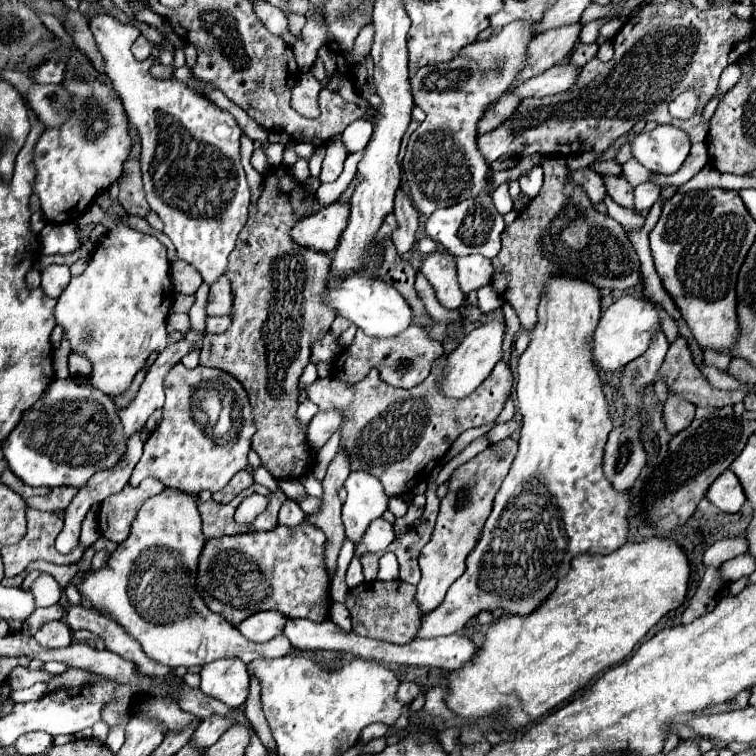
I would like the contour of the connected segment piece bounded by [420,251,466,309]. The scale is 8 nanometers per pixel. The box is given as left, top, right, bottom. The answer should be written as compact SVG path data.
M436 251L426 257L426 263L420 269L424 277L436 291L438 301L446 309L460 309L464 305L466 295L458 291L458 279L454 271L454 257L448 251Z

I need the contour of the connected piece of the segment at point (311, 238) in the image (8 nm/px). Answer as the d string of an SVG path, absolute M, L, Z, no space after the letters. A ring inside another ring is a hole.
M332 203L330 207L324 207L322 211L300 219L290 229L290 237L300 247L332 253L340 241L342 231L346 229L348 215L350 215L348 205Z

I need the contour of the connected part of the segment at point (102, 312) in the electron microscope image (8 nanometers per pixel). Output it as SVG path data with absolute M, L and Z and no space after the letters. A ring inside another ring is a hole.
M114 221L114 227L98 243L86 271L72 277L70 285L62 291L56 305L56 323L64 327L64 333L72 345L72 351L82 351L92 359L90 385L98 387L110 397L124 393L132 377L142 369L152 351L162 351L168 345L166 315L172 305L174 291L170 283L170 261L166 257L166 247L154 237L144 235L122 221Z

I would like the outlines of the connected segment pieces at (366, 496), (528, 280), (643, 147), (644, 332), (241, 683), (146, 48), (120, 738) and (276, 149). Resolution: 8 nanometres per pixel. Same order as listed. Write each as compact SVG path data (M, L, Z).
M364 471L350 473L344 487L348 491L348 499L342 507L342 521L346 527L346 537L356 543L368 525L382 517L382 513L388 509L390 497L384 493L378 479L374 479L374 475L366 475Z
M562 155L542 161L544 185L540 193L520 211L514 223L502 231L502 249L494 257L492 289L508 301L522 323L530 331L536 323L536 307L542 287L550 273L574 275L592 285L612 291L624 291L638 285L638 255L626 237L626 231L610 215L598 213L586 191L568 179L570 169Z
M658 125L652 131L638 133L628 145L632 149L632 157L646 169L672 175L688 157L692 143L682 129Z
M624 295L622 299L614 301L600 315L598 327L592 333L592 359L594 359L594 363L604 371L618 371L618 369L626 367L632 359L640 357L648 349L652 335L658 327L660 327L660 317L658 317L658 311L654 309L652 303L648 303L642 297Z
M236 657L218 659L202 665L200 677L202 677L200 689L206 695L230 705L232 709L240 707L248 697L250 677L246 671L246 663L242 663Z
M140 35L136 41L134 41L134 45L132 45L132 53L134 53L134 57L138 59L138 61L144 61L144 59L148 59L150 57L150 53L152 53L152 45Z
M122 717L122 723L118 727L114 727L114 729L110 729L105 741L105 745L115 754L125 741L126 723L128 723L128 717Z
M268 143L267 146L263 147L266 153L268 162L272 167L278 167L282 163L284 146L280 143Z

